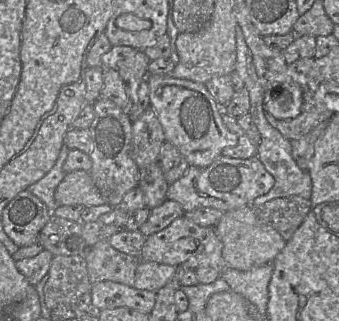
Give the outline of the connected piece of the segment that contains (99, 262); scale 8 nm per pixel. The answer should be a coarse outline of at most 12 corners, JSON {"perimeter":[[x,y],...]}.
{"perimeter":[[108,240],[87,248],[91,284],[134,287],[139,257]]}

